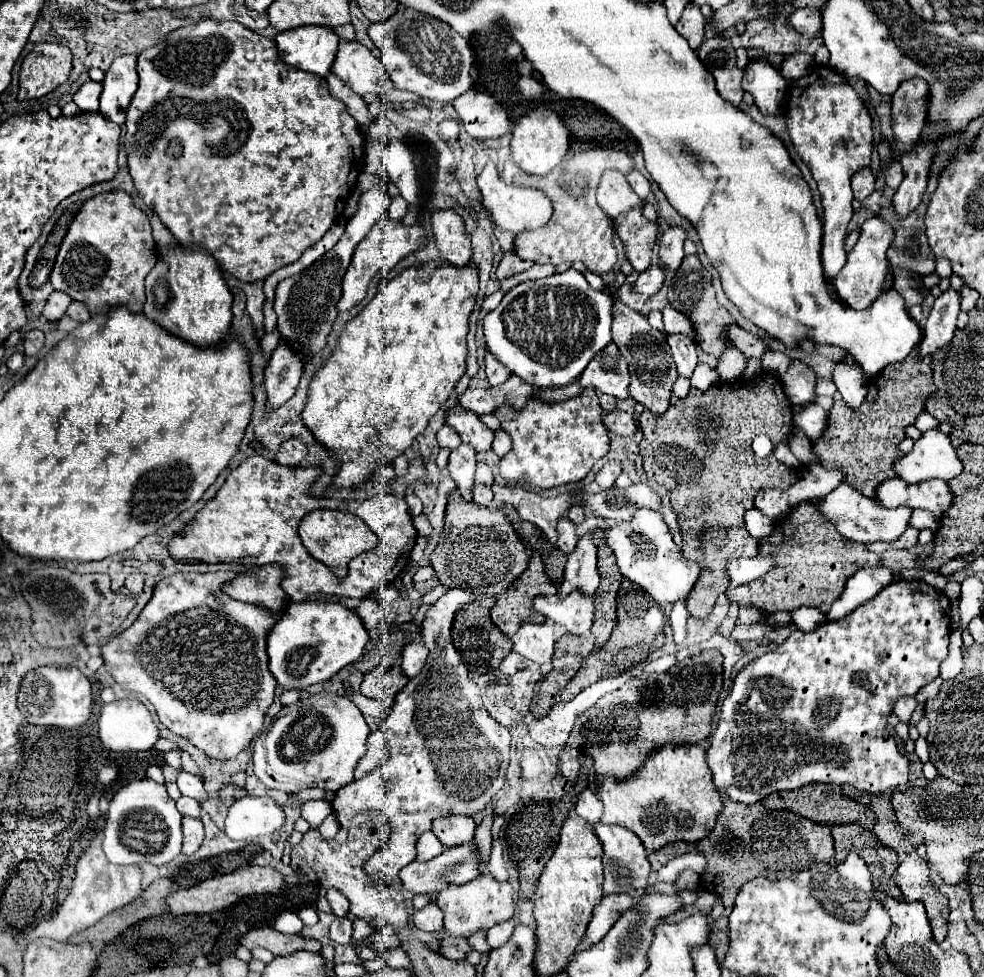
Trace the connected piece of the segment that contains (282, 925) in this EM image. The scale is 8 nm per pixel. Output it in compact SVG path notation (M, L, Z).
M283 911L283 913L277 915L277 919L275 919L275 923L271 927L275 931L279 931L279 933L299 933L303 929L303 921L295 913Z

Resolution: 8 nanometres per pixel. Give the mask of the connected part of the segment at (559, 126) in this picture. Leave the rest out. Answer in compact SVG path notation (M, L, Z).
M547 107L531 109L515 125L513 139L511 139L511 159L525 173L547 175L551 169L555 169L561 163L567 149L569 149L569 131L567 131L565 123L559 119L559 115L555 111L551 111L551 109L547 109Z

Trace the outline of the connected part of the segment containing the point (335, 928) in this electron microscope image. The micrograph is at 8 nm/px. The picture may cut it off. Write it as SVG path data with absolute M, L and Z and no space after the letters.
M347 917L335 919L331 929L329 929L329 937L331 937L331 941L335 941L339 945L349 945L351 943L351 931L353 931L353 923Z

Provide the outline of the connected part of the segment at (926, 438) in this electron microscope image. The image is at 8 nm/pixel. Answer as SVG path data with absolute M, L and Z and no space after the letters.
M931 429L923 433L909 455L901 457L895 463L895 473L911 483L927 481L927 479L953 479L963 471L959 457L951 445L949 435L939 429Z

